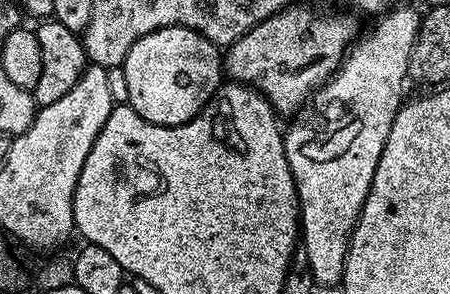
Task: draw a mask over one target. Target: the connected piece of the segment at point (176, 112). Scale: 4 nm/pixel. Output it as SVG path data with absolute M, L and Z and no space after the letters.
M171 26L135 41L125 59L124 72L130 108L152 124L179 126L194 120L221 87L223 52L195 30Z

